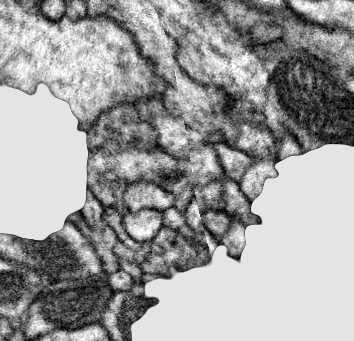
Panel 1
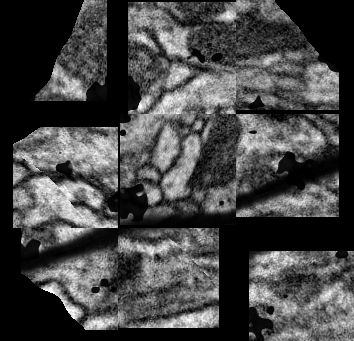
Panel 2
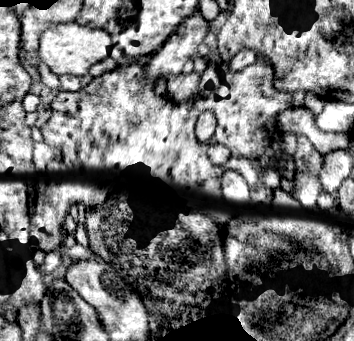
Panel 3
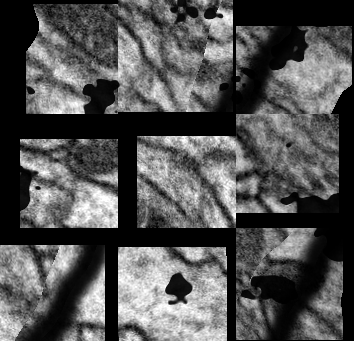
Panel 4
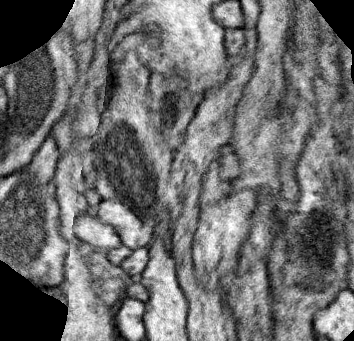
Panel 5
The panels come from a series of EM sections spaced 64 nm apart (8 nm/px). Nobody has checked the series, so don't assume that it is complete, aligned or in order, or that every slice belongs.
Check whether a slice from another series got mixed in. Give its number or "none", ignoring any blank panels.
3

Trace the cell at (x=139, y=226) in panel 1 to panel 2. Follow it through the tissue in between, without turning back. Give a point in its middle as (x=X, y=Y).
(x=166, y=152)

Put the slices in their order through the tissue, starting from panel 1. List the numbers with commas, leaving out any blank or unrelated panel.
1, 4, 5, 2

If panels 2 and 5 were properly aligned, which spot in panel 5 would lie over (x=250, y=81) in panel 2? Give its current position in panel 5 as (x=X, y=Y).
(x=81, y=63)

